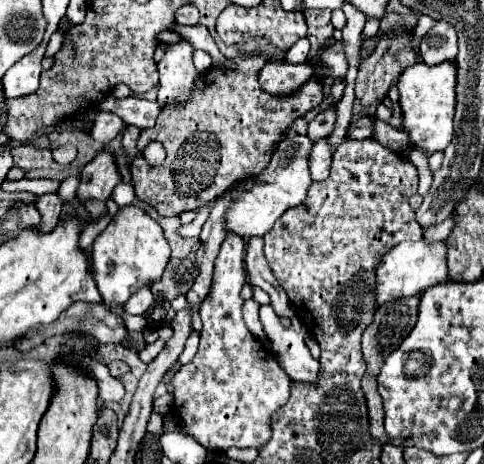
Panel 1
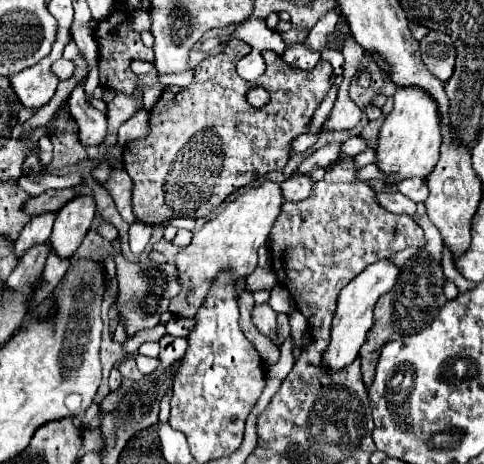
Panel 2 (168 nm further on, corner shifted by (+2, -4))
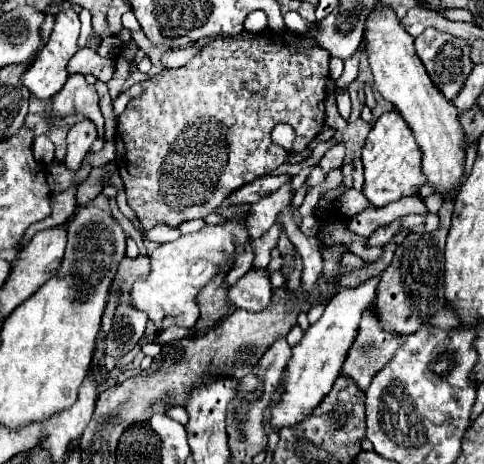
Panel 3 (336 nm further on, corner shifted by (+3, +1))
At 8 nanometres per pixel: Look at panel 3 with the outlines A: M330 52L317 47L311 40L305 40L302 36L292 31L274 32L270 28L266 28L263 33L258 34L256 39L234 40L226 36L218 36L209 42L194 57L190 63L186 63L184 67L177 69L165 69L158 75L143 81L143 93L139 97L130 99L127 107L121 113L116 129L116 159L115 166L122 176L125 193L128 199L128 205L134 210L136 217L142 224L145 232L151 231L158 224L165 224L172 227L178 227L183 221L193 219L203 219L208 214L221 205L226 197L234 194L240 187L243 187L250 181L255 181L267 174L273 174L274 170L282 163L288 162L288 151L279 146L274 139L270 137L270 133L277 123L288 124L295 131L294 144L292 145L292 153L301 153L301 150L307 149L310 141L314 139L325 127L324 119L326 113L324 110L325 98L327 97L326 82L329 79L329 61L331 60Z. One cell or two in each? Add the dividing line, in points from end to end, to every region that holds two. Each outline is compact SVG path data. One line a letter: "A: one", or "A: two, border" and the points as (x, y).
A: one

